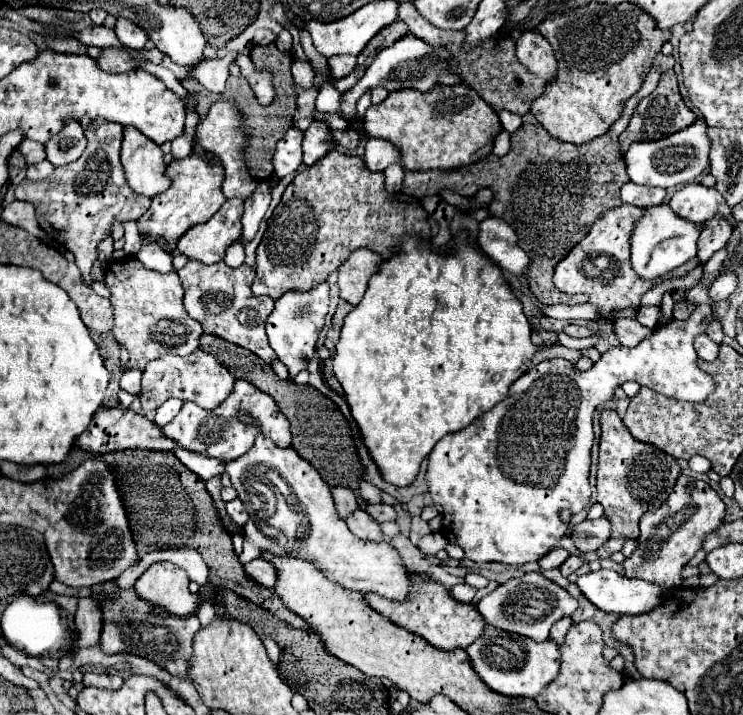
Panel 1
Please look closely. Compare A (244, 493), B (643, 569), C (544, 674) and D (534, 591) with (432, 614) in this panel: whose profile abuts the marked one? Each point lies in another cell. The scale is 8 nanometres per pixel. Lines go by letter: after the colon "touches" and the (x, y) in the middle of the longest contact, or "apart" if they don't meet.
A: touches (390, 598)
B: apart
C: touches (477, 637)
D: touches (481, 614)

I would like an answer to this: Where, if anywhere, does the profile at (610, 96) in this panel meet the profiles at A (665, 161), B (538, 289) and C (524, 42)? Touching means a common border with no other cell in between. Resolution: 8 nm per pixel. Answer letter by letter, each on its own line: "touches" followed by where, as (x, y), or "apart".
A: apart
B: touches (611, 125)
C: touches (553, 52)

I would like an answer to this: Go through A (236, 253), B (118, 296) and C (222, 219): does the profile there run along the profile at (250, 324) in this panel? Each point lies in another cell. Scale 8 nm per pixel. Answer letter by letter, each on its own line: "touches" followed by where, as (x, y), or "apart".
A: touches (232, 267)
B: touches (184, 306)
C: touches (203, 262)

